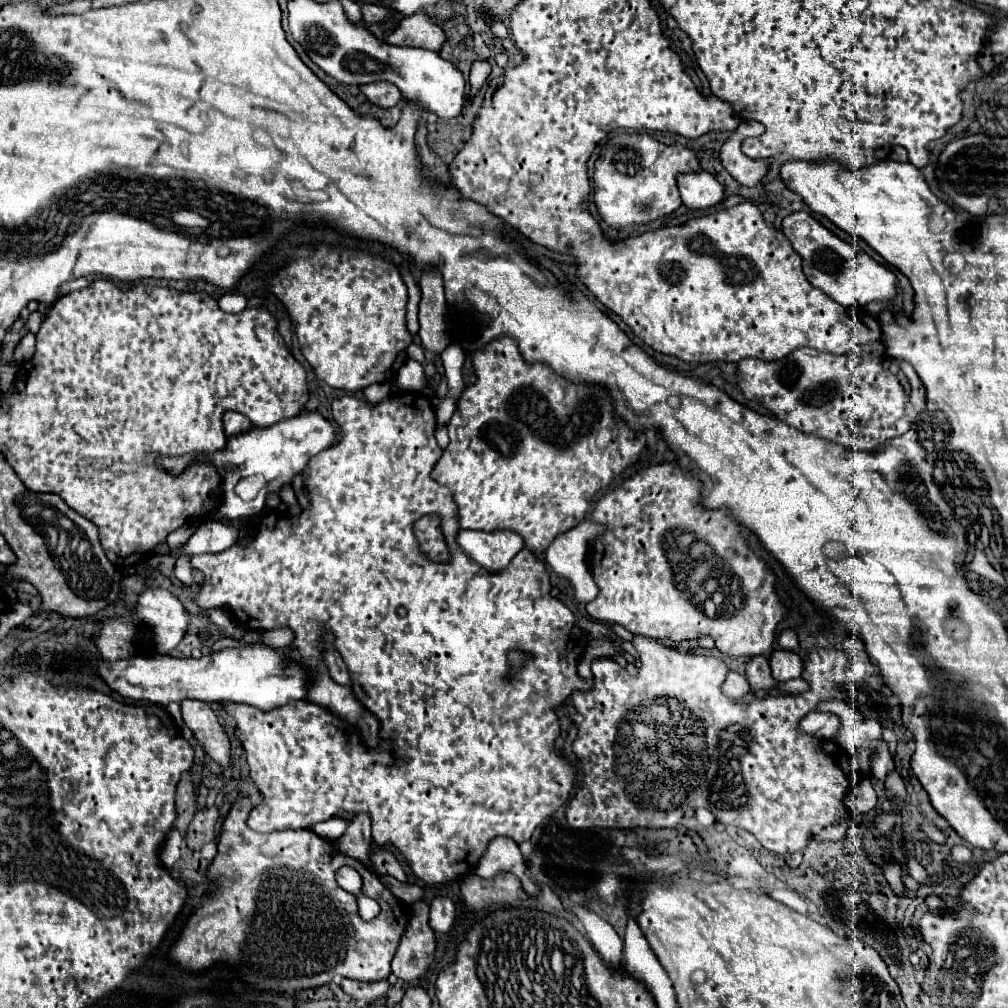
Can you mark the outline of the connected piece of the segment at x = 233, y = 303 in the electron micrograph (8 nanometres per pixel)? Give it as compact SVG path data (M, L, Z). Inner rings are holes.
M227 292L225 296L221 296L221 300L219 300L219 308L223 310L223 312L243 312L245 310L245 306L247 306L247 300L245 300L245 296L243 294L239 294L239 292Z

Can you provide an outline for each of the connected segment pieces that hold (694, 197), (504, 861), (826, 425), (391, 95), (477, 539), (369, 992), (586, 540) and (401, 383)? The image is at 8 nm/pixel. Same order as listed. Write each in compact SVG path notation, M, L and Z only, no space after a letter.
M705 170L679 174L677 188L681 192L683 204L693 210L703 210L723 200L723 186L715 180L713 174Z
M495 838L489 844L487 852L483 854L475 872L481 878L493 878L499 872L513 872L523 882L523 888L527 894L535 896L539 892L537 884L527 876L525 858L523 858L519 846L509 838Z
M797 348L777 362L739 360L737 378L743 396L763 404L781 422L855 450L873 450L893 438L895 422L909 402L897 376L885 370L883 360L873 354L835 356L813 348Z
M375 82L375 84L363 84L359 90L367 96L367 100L379 108L393 108L403 96L399 94L397 86L391 86L389 82Z
M461 530L457 542L475 562L491 572L503 570L523 548L523 538L513 530Z
M343 978L341 980L341 988L353 1000L373 1002L373 1000L379 1000L381 996L385 996L385 992L389 990L389 982L387 980L379 980L379 982L359 982L359 980Z
M583 520L569 532L557 536L545 552L545 560L553 572L567 578L575 590L575 598L585 604L591 602L599 592L585 562L587 548L593 538L601 534L599 530L603 530L599 524Z
M407 360L405 366L399 368L395 384L401 390L423 390L425 388L425 376L423 376L423 368L419 368L419 362Z

